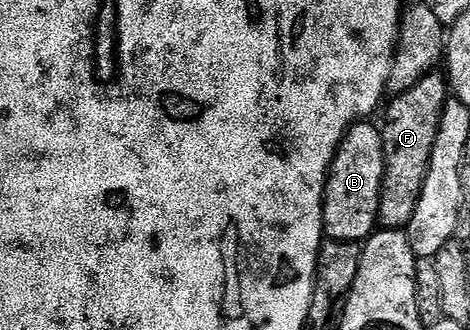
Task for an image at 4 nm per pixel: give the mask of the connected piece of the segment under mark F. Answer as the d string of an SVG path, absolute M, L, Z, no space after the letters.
M442 74L426 75L413 89L394 96L386 104L382 112L383 152L385 153L385 173L383 188L379 198L379 222L383 229L406 229L413 213L417 209L417 201L421 197L421 189L425 185L425 177L429 169L429 161L433 153L433 141L437 141L439 118L449 98L449 83Z

